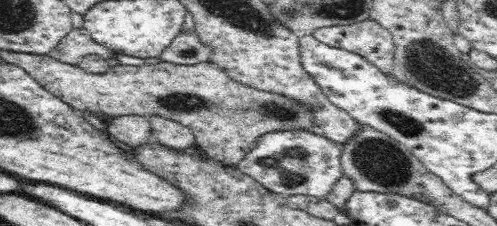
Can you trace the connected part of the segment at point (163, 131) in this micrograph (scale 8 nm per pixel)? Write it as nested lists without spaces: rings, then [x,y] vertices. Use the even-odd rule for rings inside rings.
[[[155,115],[149,116],[149,122],[153,135],[161,145],[180,150],[183,150],[184,147],[197,145],[192,130],[180,122]]]

